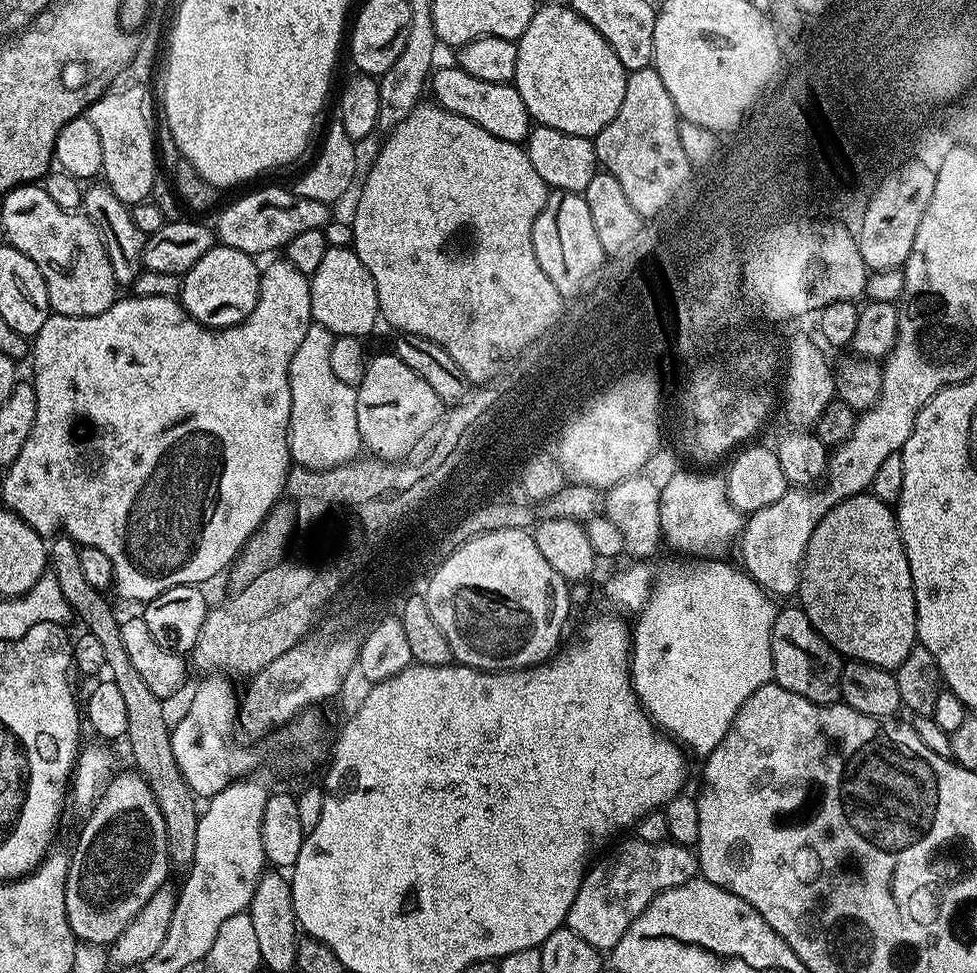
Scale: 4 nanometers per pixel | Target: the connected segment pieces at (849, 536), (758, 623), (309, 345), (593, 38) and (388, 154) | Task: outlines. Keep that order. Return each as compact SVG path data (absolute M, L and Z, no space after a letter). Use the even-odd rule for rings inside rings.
M871 494L851 496L835 504L818 522L814 534L810 534L804 563L800 566L799 596L809 624L841 657L896 669L918 641L910 566L896 526L895 511Z
M712 560L696 566L662 569L654 576L652 592L647 595L636 628L634 624L630 665L632 689L644 705L644 711L665 733L701 754L716 749L746 698L772 680L770 634L779 607L755 579L736 568L726 562Z
M313 322L302 340L302 346L294 352L290 364L290 394L292 410L288 441L295 465L301 461L311 468L327 468L340 460L348 459L356 451L359 438L356 389L342 382L331 366L331 350L334 337L321 324Z
M541 3L530 18L530 26L526 26L516 41L516 49L518 66L514 86L518 94L522 94L522 102L526 102L526 110L537 125L562 130L566 134L595 138L610 122L614 122L618 110L622 110L628 69L622 66L618 54L614 54L610 42L606 42L606 38L602 38L602 34L598 34L598 30L594 30L594 26L590 26L590 22L586 22L586 18L579 16L567 3Z
M436 102L417 104L412 113L397 128L391 129L387 136L388 141L381 146L380 153L364 180L364 189L360 192L356 213L352 216L351 247L358 254L358 258L362 258L362 266L370 270L370 278L374 278L383 323L388 323L389 329L392 330L397 327L407 328L408 331L420 332L443 342L452 352L452 356L455 356L454 362L458 362L458 366L464 365L476 380L484 380L490 370L491 360L504 356L506 352L517 352L524 344L540 336L548 325L553 324L553 320L559 320L564 315L565 297L560 295L554 282L546 278L546 270L538 266L532 237L534 222L546 206L550 189L542 174L534 170L534 162L530 162L527 151L521 145L494 138L490 130L482 130L482 126L470 122L470 118L451 112Z

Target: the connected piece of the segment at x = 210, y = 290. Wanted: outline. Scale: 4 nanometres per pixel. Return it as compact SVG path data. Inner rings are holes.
M223 246L211 248L206 254L202 254L202 258L198 258L198 262L194 262L194 266L190 271L183 273L184 285L178 299L195 320L207 324L209 328L222 329L234 326L249 316L258 302L261 269L256 268L256 264L257 261L246 255L242 250L234 250Z

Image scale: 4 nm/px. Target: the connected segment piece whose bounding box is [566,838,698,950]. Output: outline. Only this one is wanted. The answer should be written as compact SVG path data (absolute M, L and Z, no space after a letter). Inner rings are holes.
M629 838L621 852L607 856L589 867L582 886L578 886L578 894L574 894L566 921L566 927L574 930L578 938L601 950L612 949L622 934L626 934L634 918L638 918L658 894L693 879L698 872L695 855L687 847L671 842L650 844Z

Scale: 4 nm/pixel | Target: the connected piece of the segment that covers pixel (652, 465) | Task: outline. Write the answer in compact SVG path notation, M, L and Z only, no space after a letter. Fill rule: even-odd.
M662 450L649 460L637 477L624 481L607 493L604 517L618 530L621 536L623 553L634 558L652 556L662 548L659 526L660 494L671 476L678 471L675 451Z

